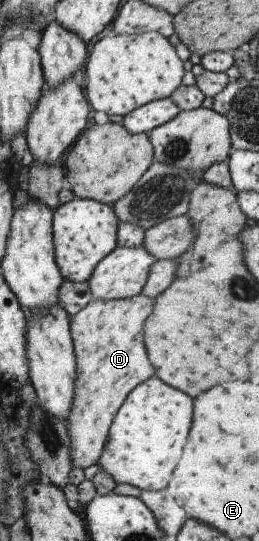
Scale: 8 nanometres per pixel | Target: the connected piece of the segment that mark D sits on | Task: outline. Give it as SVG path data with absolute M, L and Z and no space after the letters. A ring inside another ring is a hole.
M143 294L115 301L91 300L73 316L71 332L76 349L76 391L66 426L71 440L73 467L98 464L109 430L127 395L155 375L143 343L143 323L155 301Z

